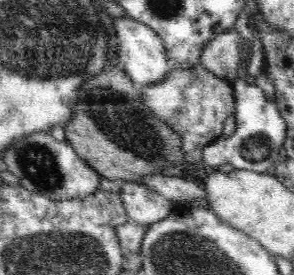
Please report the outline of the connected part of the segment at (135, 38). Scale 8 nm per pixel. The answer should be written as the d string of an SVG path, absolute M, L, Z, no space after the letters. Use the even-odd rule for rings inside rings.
M116 17L112 21L117 30L117 38L114 39L117 43L117 50L114 51L115 65L124 70L139 87L154 86L164 81L173 71L165 39L154 28L132 18Z

